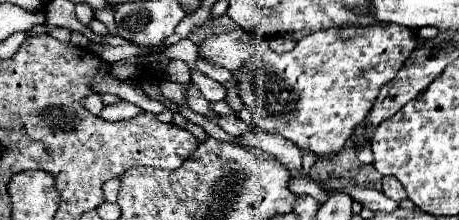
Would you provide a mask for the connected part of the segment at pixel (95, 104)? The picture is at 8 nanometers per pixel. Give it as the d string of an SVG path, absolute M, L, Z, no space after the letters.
M89 94L89 96L85 96L85 98L81 100L81 106L83 106L85 110L89 110L91 114L95 114L95 116L99 116L99 112L103 110L103 102L101 102L101 96L99 96L99 94Z

